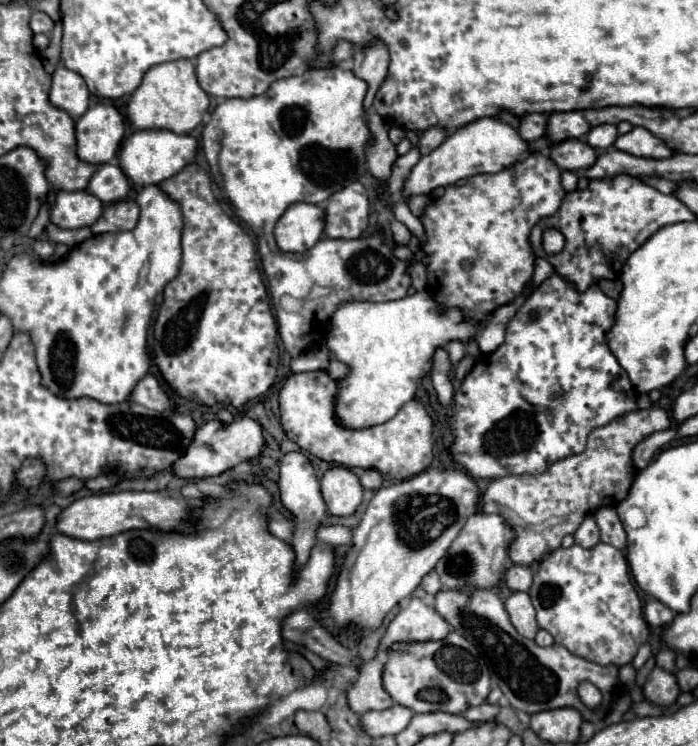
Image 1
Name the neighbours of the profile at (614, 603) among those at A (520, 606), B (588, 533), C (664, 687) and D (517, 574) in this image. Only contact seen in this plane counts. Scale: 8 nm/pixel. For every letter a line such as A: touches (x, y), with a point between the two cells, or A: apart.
A: touches (534, 609)
B: touches (586, 547)
C: apart
D: touches (532, 580)

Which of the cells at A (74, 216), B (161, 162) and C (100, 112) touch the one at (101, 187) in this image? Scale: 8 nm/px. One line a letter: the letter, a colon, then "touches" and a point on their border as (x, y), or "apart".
A: touches (95, 195)
B: touches (125, 173)
C: touches (106, 163)

